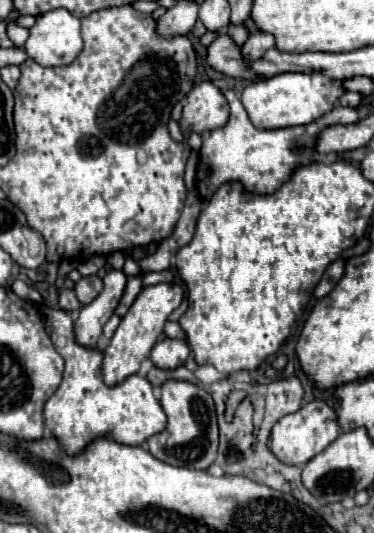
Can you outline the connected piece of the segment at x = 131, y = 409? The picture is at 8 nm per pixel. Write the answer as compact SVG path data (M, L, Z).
M43 308L43 318L53 346L65 358L62 382L55 390L55 394L47 400L43 416L45 416L45 426L61 442L67 454L81 452L97 436L113 438L119 444L139 446L151 434L157 434L165 428L167 424L165 412L159 400L155 398L153 386L149 384L147 378L133 374L115 386L107 386L101 378L103 352L97 348L87 348L77 344L71 316L65 310Z

